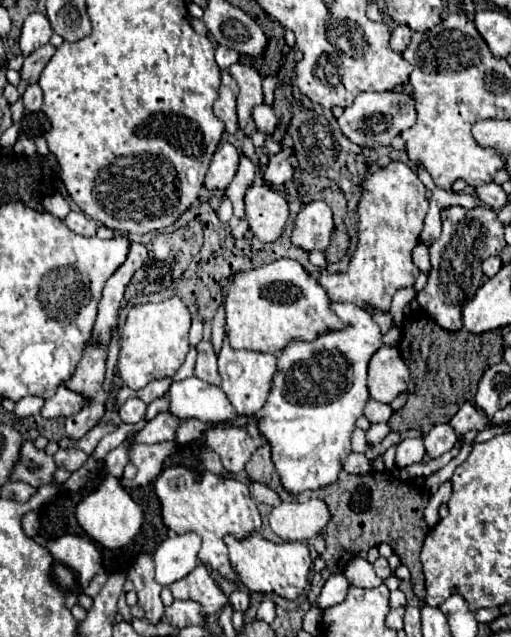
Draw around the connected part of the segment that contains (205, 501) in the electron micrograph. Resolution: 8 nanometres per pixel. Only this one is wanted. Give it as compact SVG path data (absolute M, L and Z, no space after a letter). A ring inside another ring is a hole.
M170 466L162 470L162 474L156 478L154 490L162 504L162 522L178 534L184 534L188 530L196 532L202 538L202 550L198 558L204 564L218 570L226 580L238 582L238 576L234 574L228 560L228 548L224 544L224 536L234 534L236 538L244 538L250 536L254 530L260 530L262 526L260 512L256 508L256 502L250 498L248 486L234 478L216 476L208 470Z

